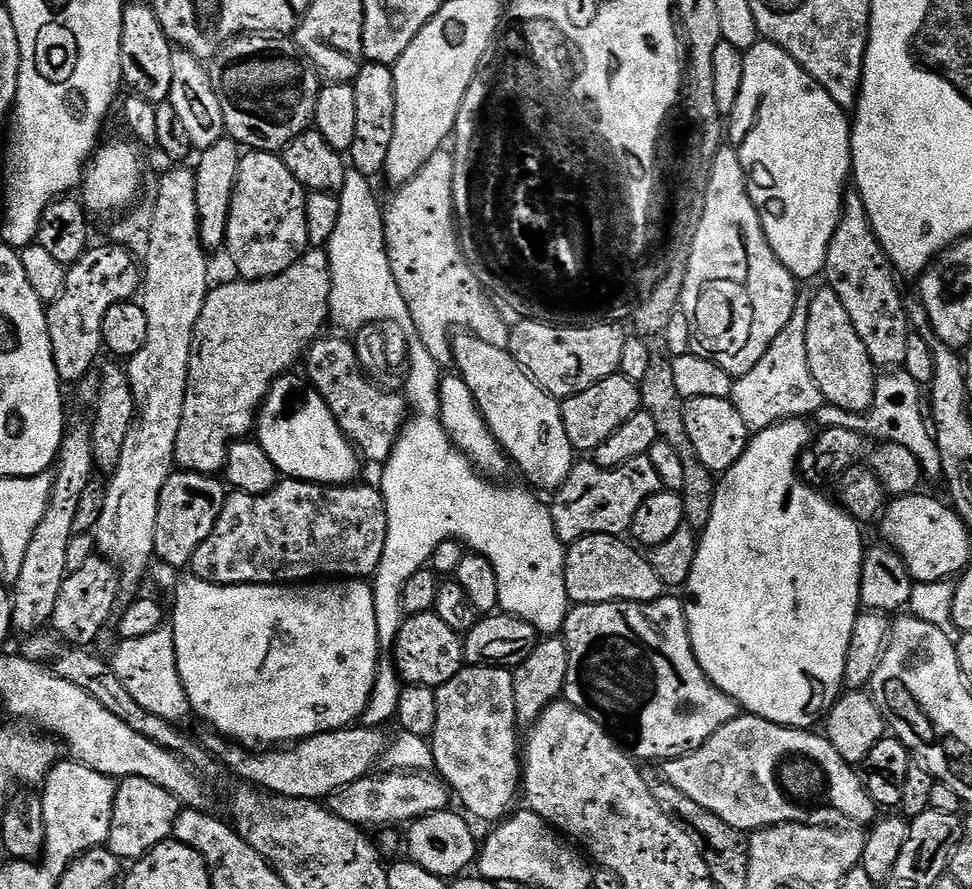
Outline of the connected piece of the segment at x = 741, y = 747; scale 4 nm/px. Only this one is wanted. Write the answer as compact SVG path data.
M737 714L697 752L679 756L677 760L663 761L662 776L682 790L690 802L698 802L698 806L718 814L722 822L739 832L751 834L761 828L784 824L784 800L780 800L772 776L760 776L756 764L776 764L776 756L784 756L784 752L808 752L808 756L820 756L824 768L828 768L828 776L832 776L832 792L836 792L836 804L840 804L840 818L849 820L847 823L852 826L875 824L878 806L862 786L859 771L847 764L834 746L830 746L827 736L816 734L803 728L787 728L766 718Z

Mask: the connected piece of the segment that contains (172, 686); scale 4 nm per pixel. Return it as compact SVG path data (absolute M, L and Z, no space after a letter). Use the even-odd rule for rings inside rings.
M162 626L154 630L154 634L146 634L146 638L120 640L117 645L116 653L110 656L112 669L118 674L118 682L126 686L126 694L130 694L138 706L150 714L158 714L158 718L173 722L181 722L190 716L192 707L178 674L178 654L174 650L171 627Z

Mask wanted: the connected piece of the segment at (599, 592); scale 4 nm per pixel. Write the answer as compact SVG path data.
M606 534L583 536L567 545L564 554L564 577L566 594L573 605L615 600L649 604L659 600L666 592L662 578L654 574L651 559L643 551L637 550L627 539Z

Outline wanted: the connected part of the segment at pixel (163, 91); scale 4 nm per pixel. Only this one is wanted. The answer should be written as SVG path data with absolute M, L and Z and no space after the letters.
M125 3L122 18L122 46L120 61L122 62L123 83L128 84L135 95L146 98L151 104L163 104L170 94L170 82L174 82L174 66L172 53L174 45L168 39L166 30L162 30L162 22L154 14L151 3Z

